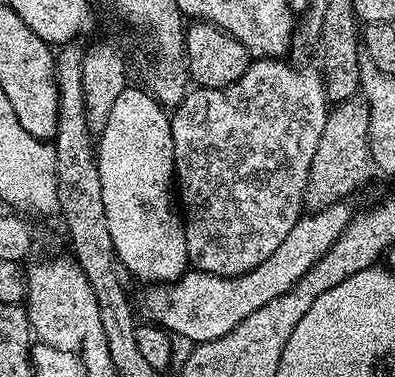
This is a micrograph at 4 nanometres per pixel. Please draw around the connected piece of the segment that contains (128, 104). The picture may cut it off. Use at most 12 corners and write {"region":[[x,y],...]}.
{"region":[[120,91],[96,137],[121,268],[169,283],[190,260],[170,113]]}

